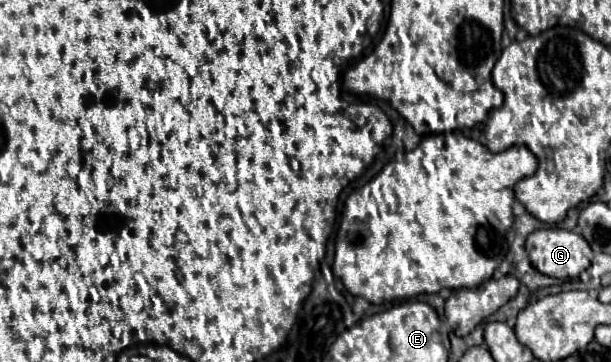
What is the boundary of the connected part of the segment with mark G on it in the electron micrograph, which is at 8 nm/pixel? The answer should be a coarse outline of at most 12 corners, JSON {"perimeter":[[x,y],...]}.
{"perimeter":[[546,228],[526,238],[536,270],[576,278],[590,262],[588,242]]}

